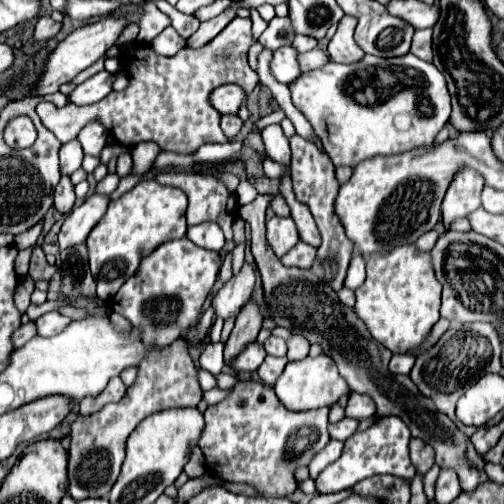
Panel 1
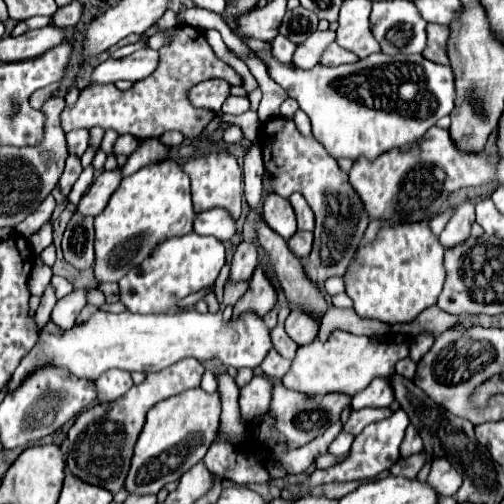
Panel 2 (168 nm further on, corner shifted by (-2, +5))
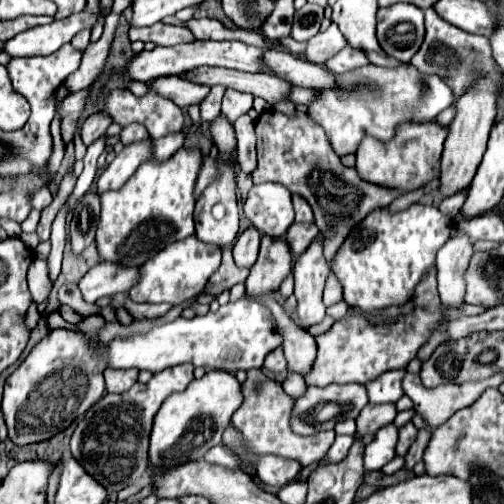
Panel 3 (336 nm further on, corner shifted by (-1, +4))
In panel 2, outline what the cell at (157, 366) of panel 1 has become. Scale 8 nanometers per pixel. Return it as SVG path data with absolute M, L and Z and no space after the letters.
M182 359L160 373L146 375L144 383L134 385L122 399L110 403L96 403L94 407L82 411L68 433L68 459L66 467L70 473L80 477L90 485L98 485L108 489L110 493L118 493L124 487L124 479L130 469L130 459L134 455L136 439L146 423L146 413L158 401L164 401L172 395L178 395L186 389L200 387L204 367L196 359Z

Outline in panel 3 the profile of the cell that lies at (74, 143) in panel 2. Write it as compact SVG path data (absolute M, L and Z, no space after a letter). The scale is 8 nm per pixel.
M103 112L91 114L91 116L81 124L81 140L83 140L83 144L89 146L89 144L93 144L95 140L103 138L109 124L111 124L111 122L109 122L109 116L105 116Z

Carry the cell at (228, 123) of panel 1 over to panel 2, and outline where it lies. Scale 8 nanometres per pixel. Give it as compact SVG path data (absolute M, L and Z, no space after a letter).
M230 95L226 99L226 103L222 105L222 113L226 113L226 115L240 115L240 113L244 113L248 109L250 109L248 97L234 97L234 95Z

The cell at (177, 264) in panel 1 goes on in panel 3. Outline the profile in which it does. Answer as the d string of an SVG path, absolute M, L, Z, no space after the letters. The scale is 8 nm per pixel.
M189 236L181 242L167 244L157 256L149 258L139 268L139 282L129 290L129 296L133 302L169 302L169 304L181 304L187 298L197 296L209 276L219 268L221 264L221 248L215 244L205 244L197 236Z

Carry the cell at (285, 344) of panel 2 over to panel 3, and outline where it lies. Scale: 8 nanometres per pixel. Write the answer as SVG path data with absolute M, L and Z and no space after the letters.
M273 294L261 296L258 301L270 309L273 318L275 318L275 322L277 322L279 334L281 334L281 338L283 338L281 348L283 348L283 352L285 352L289 370L293 370L293 372L297 372L297 374L309 372L309 364L313 364L315 352L317 352L315 338L313 338L307 330L301 330L301 328L283 312L283 308L277 304Z

